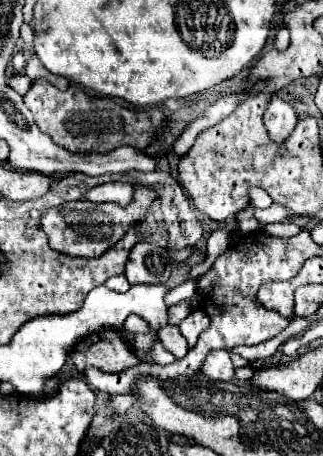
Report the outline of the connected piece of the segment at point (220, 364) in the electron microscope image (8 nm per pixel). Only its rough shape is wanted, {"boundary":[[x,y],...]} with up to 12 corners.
{"boundary":[[212,351],[202,373],[214,381],[232,381],[228,351]]}

